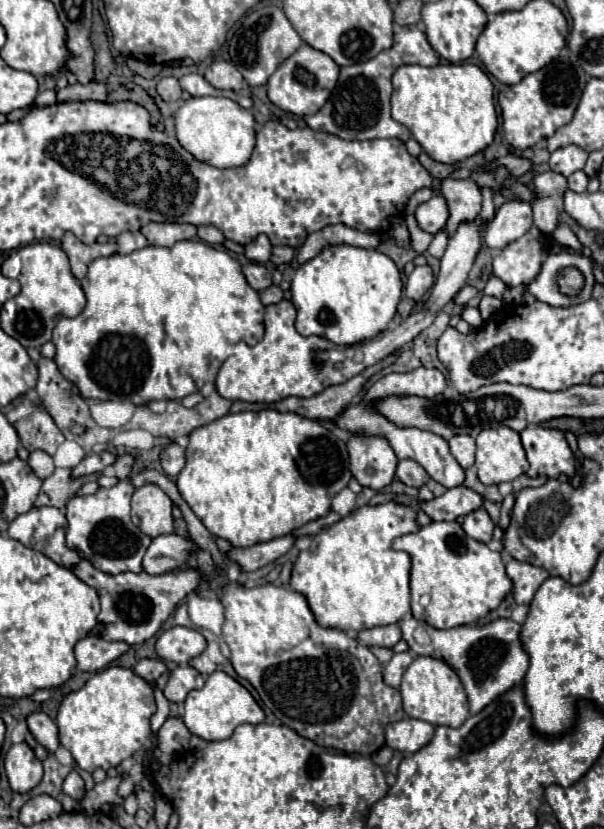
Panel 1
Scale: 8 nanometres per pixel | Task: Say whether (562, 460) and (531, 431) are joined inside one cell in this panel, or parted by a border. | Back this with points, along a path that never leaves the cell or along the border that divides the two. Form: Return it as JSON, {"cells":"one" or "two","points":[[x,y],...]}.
{"cells":"one","points":[[558,456],[542,433]]}

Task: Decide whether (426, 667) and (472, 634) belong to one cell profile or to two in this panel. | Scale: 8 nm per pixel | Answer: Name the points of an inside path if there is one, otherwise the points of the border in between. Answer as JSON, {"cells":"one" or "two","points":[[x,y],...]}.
{"cells":"two","points":[[414,656],[431,656],[432,658],[443,660],[456,671],[464,685],[471,715]]}

